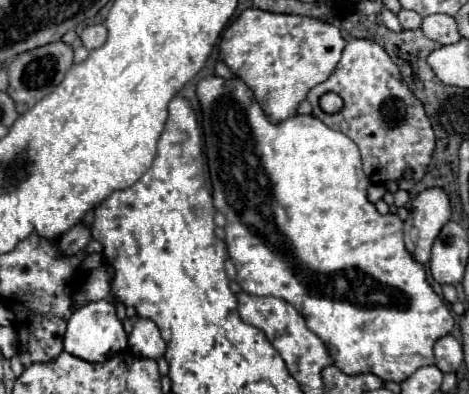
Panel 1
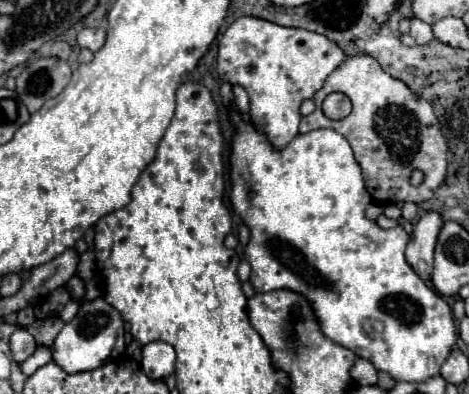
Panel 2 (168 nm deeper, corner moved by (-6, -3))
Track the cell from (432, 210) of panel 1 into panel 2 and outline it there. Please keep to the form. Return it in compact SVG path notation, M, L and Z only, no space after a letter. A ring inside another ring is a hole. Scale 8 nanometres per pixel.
M427 212L415 224L411 240L405 250L407 264L417 272L421 280L427 280L433 272L433 248L437 242L437 234L443 226L443 220L437 212Z

